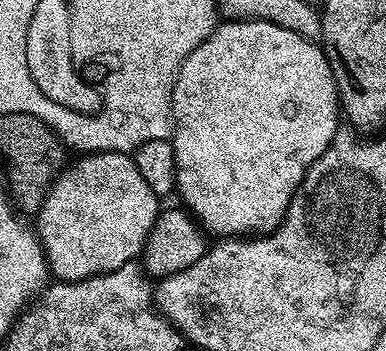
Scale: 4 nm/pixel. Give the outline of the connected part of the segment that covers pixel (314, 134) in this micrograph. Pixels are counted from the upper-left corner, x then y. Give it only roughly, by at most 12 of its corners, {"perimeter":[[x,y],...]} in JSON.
{"perimeter":[[229,21],[170,94],[216,239],[280,226],[342,125],[323,48]]}

